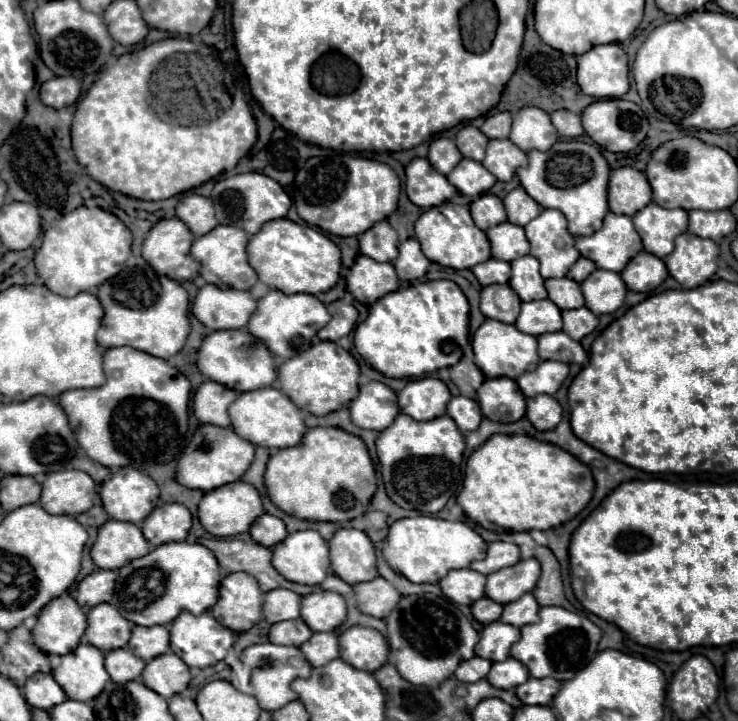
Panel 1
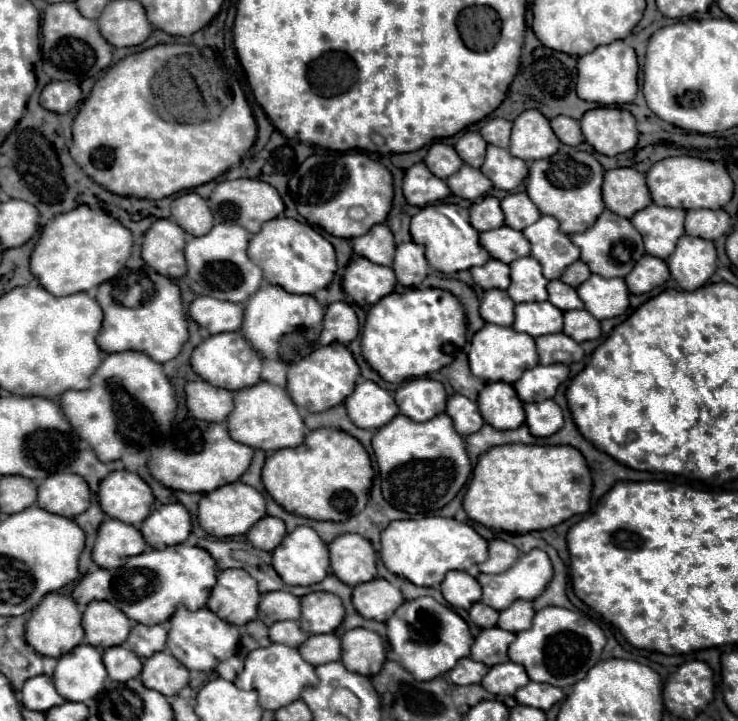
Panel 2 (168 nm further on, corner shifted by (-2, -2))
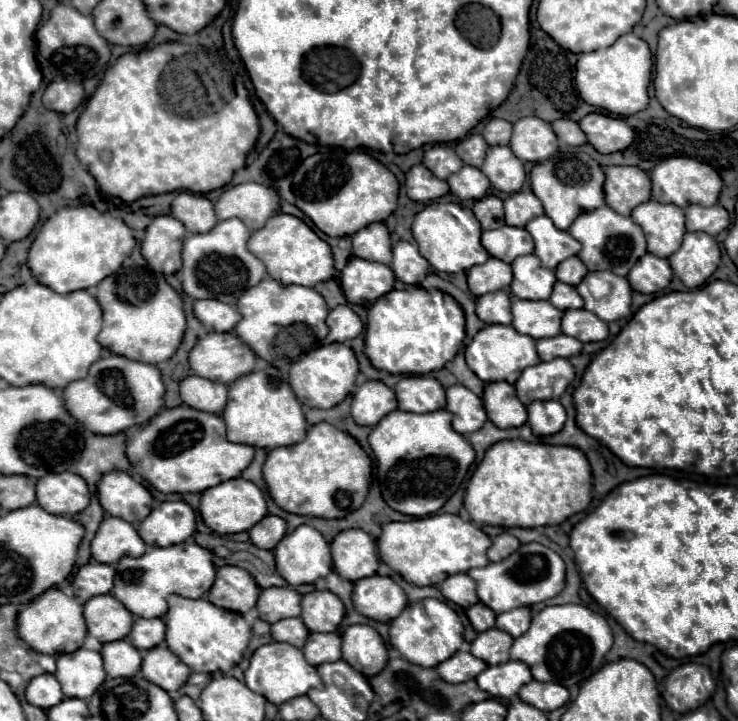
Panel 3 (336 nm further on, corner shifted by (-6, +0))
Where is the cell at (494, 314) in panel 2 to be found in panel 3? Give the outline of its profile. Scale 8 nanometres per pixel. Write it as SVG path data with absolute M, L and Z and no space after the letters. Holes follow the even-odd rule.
M504 290L480 296L476 300L476 316L484 324L510 324L510 296Z

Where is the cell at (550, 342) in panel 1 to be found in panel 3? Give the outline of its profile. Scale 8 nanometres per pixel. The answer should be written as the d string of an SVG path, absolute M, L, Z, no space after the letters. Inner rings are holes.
M558 334L558 336L552 336L552 338L542 338L536 342L536 350L538 350L538 356L540 360L554 360L554 358L570 358L570 356L576 356L580 354L582 350L582 342L580 340L574 340L572 336L566 336L566 334Z

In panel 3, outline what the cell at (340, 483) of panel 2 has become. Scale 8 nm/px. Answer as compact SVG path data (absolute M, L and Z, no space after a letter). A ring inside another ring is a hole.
M328 422L310 426L306 438L298 444L270 450L264 462L264 480L266 484L270 484L268 492L272 500L286 512L302 514L302 516L316 516L316 518L344 518L350 512L358 510L368 492L370 472L372 472L372 462L368 454L360 448L360 444L350 434L334 428Z

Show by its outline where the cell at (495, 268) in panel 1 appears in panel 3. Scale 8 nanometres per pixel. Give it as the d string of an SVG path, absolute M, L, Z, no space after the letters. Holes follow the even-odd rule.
M488 258L486 264L468 270L468 288L474 296L506 290L510 282L512 282L512 266L498 258Z

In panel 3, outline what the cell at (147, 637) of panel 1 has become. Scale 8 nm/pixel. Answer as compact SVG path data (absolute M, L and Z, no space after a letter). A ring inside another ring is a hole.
M138 618L130 630L130 634L126 636L126 640L136 646L140 652L150 650L158 644L164 642L164 634L166 634L166 624L162 622L162 618Z

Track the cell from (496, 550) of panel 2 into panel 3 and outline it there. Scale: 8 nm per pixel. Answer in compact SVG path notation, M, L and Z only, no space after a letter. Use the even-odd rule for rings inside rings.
M502 532L502 534L498 534L494 538L494 542L492 542L490 550L488 550L488 558L490 558L490 562L504 560L506 556L510 556L510 552L516 552L518 546L520 546L520 542L512 534Z

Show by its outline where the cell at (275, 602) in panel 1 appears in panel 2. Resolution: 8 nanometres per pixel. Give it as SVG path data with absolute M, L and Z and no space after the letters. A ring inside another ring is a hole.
M266 592L258 606L258 618L272 626L280 620L298 620L300 618L300 598L290 592Z

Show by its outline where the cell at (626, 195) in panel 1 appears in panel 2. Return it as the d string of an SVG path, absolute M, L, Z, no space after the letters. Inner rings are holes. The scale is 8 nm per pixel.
M616 168L604 174L604 204L622 218L632 218L638 210L652 204L646 178L634 168Z

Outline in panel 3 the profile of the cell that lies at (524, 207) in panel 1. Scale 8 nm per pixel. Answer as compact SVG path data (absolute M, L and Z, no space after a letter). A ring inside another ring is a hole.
M528 188L508 196L504 200L504 210L508 226L524 226L528 220L544 214L540 200Z

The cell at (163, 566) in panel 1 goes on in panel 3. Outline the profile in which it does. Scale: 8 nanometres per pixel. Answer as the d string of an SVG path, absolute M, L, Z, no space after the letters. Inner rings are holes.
M182 542L168 548L150 548L140 558L124 556L116 564L116 580L112 596L140 618L160 618L166 614L166 598L180 594L186 598L204 598L214 584L212 552L196 542Z

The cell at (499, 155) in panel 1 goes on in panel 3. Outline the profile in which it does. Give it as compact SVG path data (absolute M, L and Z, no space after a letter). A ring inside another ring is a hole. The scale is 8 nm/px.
M490 146L486 152L486 162L480 168L490 184L500 192L518 192L526 180L522 162L510 152L508 146Z

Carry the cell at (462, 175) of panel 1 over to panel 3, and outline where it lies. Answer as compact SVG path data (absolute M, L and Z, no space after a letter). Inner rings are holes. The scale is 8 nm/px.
M464 166L462 170L454 172L454 176L448 176L448 186L450 192L460 200L478 200L486 196L490 180L486 180L486 176L482 176L478 168Z

